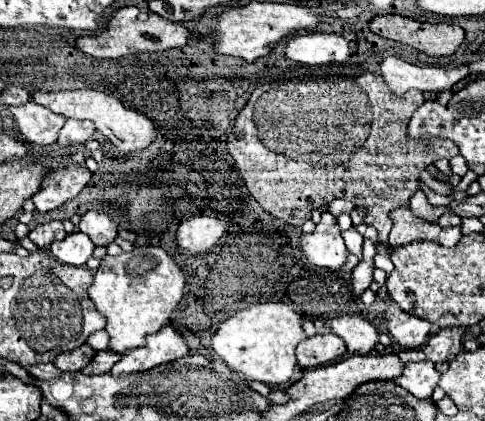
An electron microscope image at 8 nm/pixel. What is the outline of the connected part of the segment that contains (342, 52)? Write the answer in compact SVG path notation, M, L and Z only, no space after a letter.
M307 33L291 37L285 53L303 65L345 63L349 59L349 43L333 33Z

